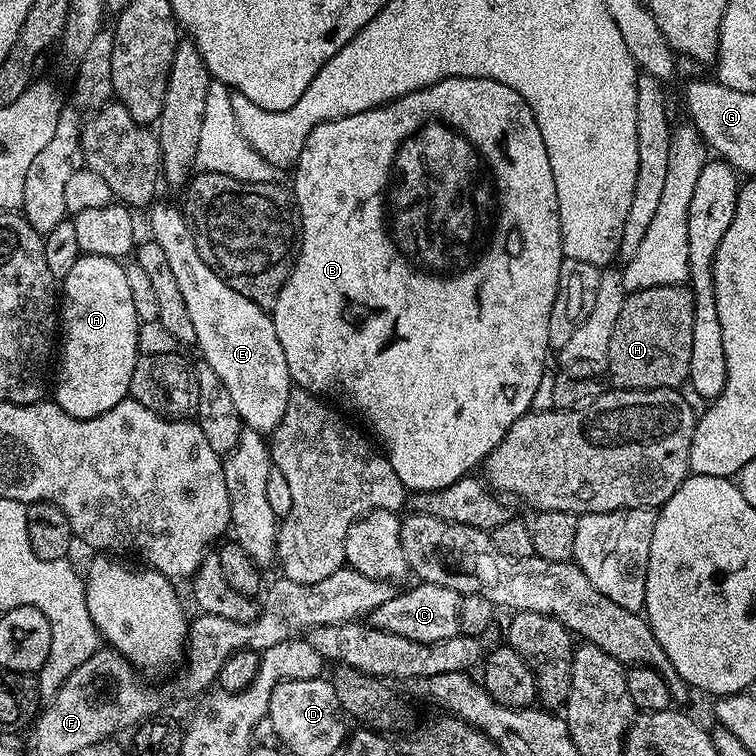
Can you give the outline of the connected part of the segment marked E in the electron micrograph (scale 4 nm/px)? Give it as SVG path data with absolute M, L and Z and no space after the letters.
M156 202L147 209L148 228L152 231L151 239L156 247L166 254L166 262L170 262L170 274L178 282L178 290L182 290L182 298L186 302L186 310L190 314L190 322L194 322L196 335L195 347L200 348L199 355L216 367L218 378L222 378L222 386L230 390L230 398L234 402L234 413L244 419L243 427L253 432L270 434L282 422L282 414L286 410L286 402L294 390L294 381L286 354L282 350L282 340L274 330L271 315L260 305L255 304L246 294L238 294L198 254L198 246L192 237L192 227L188 225L188 218L179 207L172 204Z

